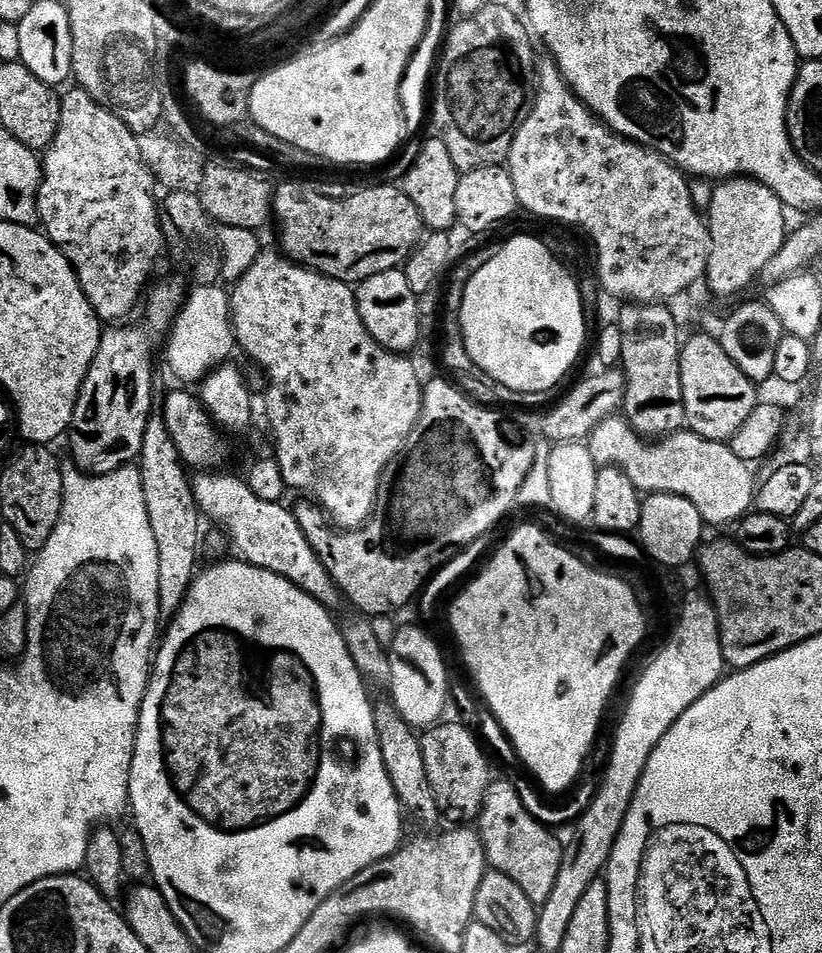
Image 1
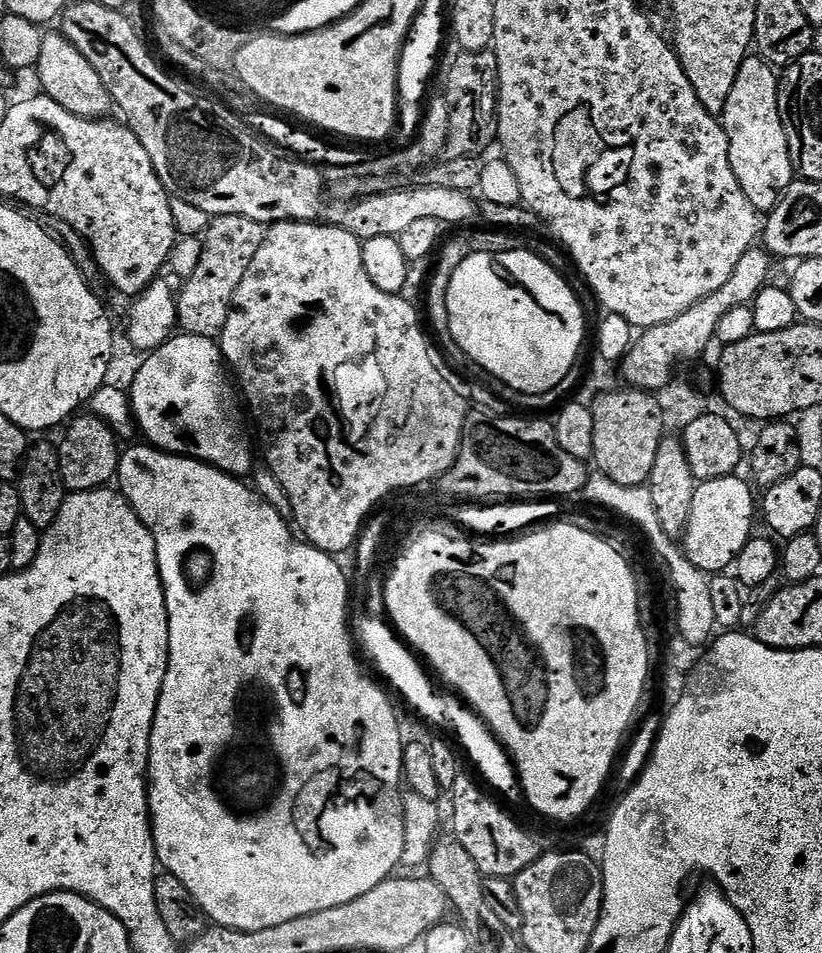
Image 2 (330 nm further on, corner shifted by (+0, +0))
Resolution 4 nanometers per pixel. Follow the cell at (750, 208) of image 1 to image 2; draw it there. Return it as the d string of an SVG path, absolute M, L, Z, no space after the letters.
M750 54L738 70L734 90L726 98L722 123L730 146L730 166L742 194L761 214L773 212L794 179L790 158L790 146L786 142L786 130L778 110L780 86L777 69L761 60L759 55Z

